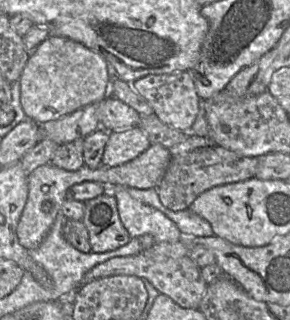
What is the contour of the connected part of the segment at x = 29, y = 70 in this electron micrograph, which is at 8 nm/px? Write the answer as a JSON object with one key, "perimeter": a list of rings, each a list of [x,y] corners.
{"perimeter":[[[50,36],[31,52],[19,79],[21,104],[28,118],[38,124],[59,119],[110,95],[111,77],[103,56],[69,38]]]}

